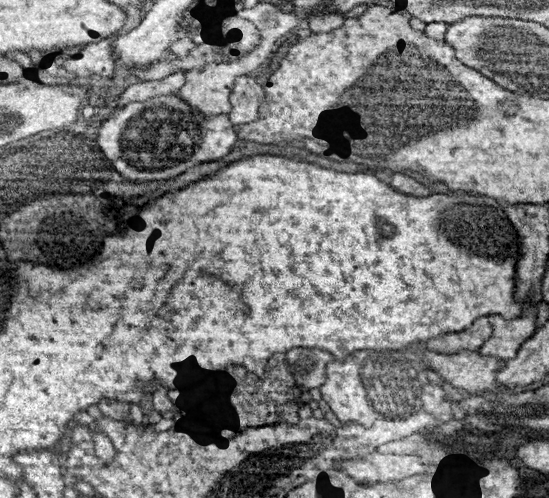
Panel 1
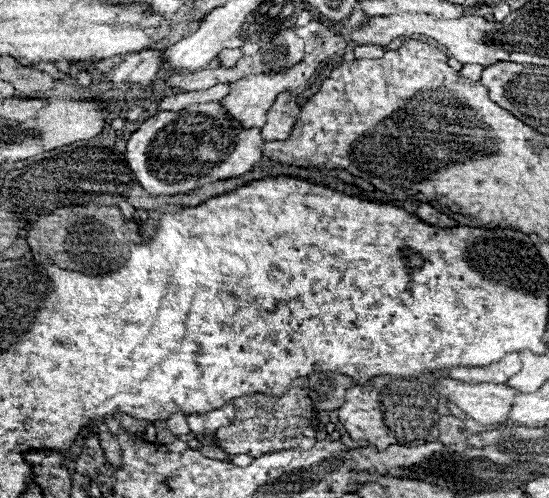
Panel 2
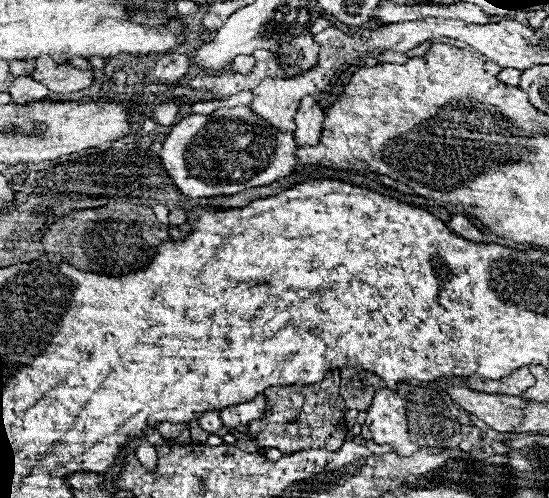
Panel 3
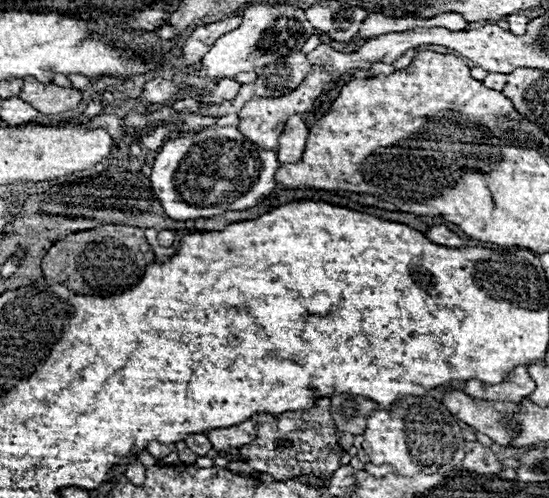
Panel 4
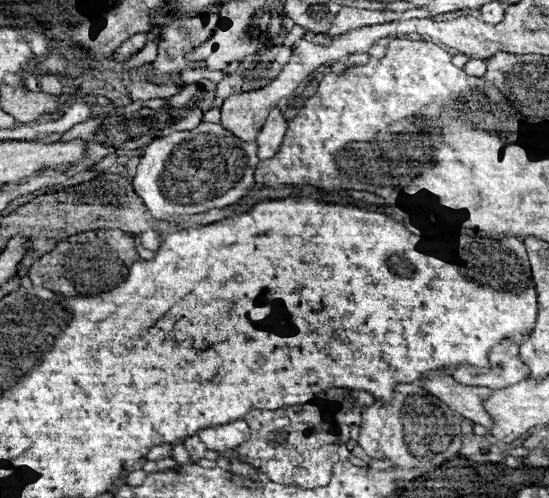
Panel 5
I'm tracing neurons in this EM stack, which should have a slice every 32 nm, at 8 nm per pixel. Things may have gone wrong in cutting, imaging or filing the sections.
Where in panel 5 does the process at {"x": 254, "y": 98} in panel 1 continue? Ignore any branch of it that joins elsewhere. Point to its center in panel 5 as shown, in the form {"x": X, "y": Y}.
{"x": 269, "y": 138}

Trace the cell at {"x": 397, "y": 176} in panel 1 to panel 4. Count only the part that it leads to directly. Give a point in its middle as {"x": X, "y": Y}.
{"x": 438, "y": 234}

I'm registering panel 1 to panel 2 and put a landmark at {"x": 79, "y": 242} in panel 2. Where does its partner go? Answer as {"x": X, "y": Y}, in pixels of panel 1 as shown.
{"x": 50, "y": 232}

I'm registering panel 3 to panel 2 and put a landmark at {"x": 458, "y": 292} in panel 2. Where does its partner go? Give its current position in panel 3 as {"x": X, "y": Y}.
{"x": 477, "y": 310}

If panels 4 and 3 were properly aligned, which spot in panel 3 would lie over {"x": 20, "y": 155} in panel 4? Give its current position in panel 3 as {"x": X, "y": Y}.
{"x": 24, "y": 134}

